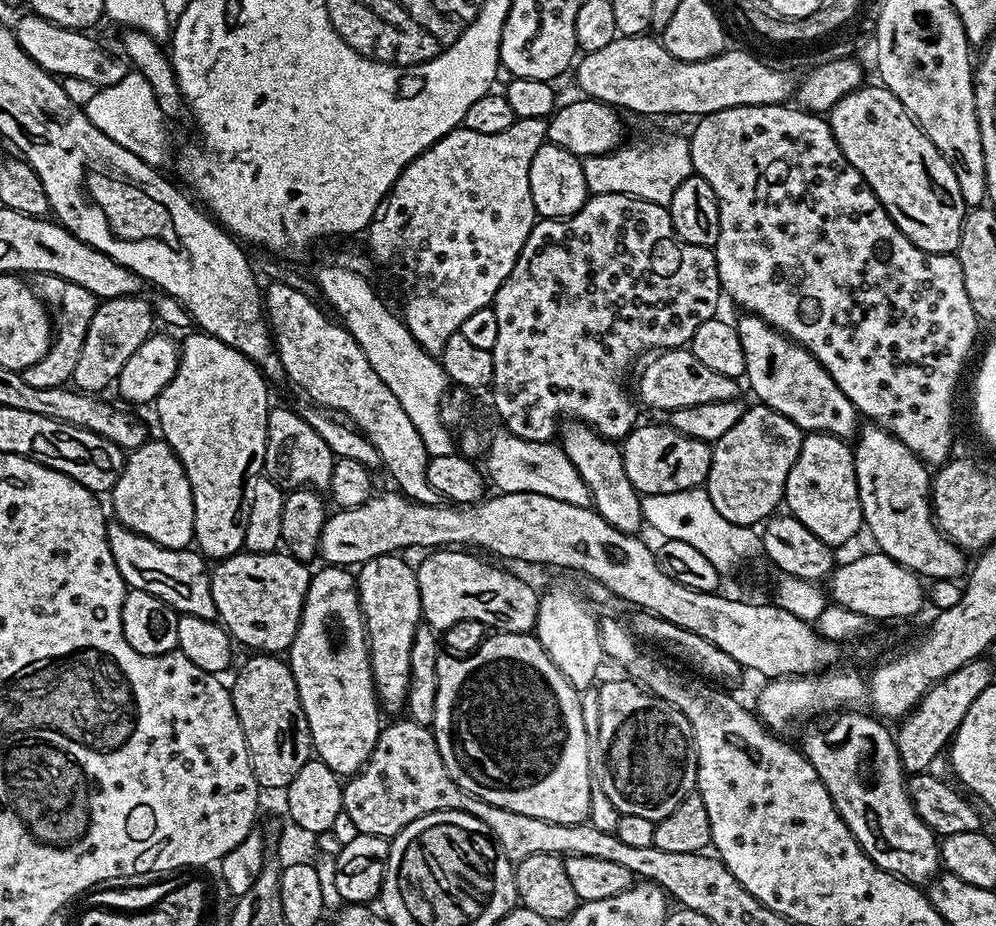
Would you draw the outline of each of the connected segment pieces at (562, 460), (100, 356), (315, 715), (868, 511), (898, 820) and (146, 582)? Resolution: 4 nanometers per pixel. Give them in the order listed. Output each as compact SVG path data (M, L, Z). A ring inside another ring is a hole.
M511 434L496 436L492 445L487 445L486 452L490 456L484 461L484 468L489 481L494 482L499 493L534 493L546 494L546 498L558 498L562 502L570 502L570 506L589 507L592 504L590 490L582 475L574 468L574 463L563 452L556 442L543 440L523 440Z
M119 296L118 299L101 301L88 326L73 370L73 387L89 394L100 394L104 388L110 388L120 376L130 355L153 333L152 324L155 325L155 322L153 305L142 296Z
M324 566L313 575L300 625L292 639L291 648L286 652L286 663L292 670L296 693L306 714L308 730L312 738L315 755L330 770L341 778L356 775L370 758L380 737L382 709L376 699L376 683L372 677L372 663L368 657L368 631L360 609L360 591L356 588L357 577L347 567Z
M871 422L865 423L859 429L854 442L853 455L856 457L856 485L864 515L863 527L866 532L868 528L869 534L872 535L872 540L876 543L873 545L890 558L894 558L894 562L906 566L921 578L932 576L933 581L938 581L956 580L963 577L966 572L966 564L964 568L966 553L936 527L932 515L929 465L925 464L900 439L894 438L884 428Z
M837 711L828 718L833 720L805 734L803 754L810 766L814 766L838 814L868 857L901 880L923 885L941 871L940 845L910 802L906 773L898 758L893 733L890 728L888 732L886 725L879 724L884 722L875 715L844 711Z
M119 522L108 524L108 545L110 554L114 554L114 562L128 588L146 590L146 594L154 594L154 598L162 598L162 602L189 616L197 616L203 620L217 619L212 597L210 568L199 551L191 547L158 546L150 538L130 530ZM184 576L192 577L184 580Z

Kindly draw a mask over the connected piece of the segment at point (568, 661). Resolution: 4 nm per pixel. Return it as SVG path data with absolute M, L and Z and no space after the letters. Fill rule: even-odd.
M556 584L548 593L539 597L540 605L536 615L534 635L550 654L550 662L562 670L577 690L593 687L597 683L596 675L600 672L600 663L606 657L600 641L600 625L597 617L592 617L593 609L589 607L583 595L568 584Z

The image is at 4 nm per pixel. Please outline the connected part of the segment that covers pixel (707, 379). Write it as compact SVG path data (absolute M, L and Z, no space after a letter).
M687 347L669 348L652 358L640 376L638 400L641 405L649 404L652 408L661 408L664 414L671 414L676 408L737 399L737 381L726 374L718 374L718 370L710 370L710 366L703 362L698 362L698 358L694 358L694 354Z

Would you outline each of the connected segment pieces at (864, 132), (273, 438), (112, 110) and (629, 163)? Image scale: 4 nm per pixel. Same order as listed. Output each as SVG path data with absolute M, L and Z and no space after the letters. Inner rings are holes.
M861 86L846 94L830 113L832 133L846 158L882 202L886 214L923 252L952 254L960 247L966 215L958 178L946 158L926 138L902 102L883 86Z
M273 407L268 414L268 441L264 455L263 475L284 490L303 488L327 490L332 473L332 454L326 442L300 416L299 411Z
M128 74L117 85L99 89L88 104L83 105L85 114L94 122L106 138L114 138L118 146L126 146L130 154L138 154L142 162L161 166L168 160L168 128L166 117L156 101L154 90L146 78L138 74Z
M668 136L653 144L628 144L601 156L583 157L586 186L589 193L626 194L649 200L655 204L671 205L674 190L693 176L690 143L680 136Z

